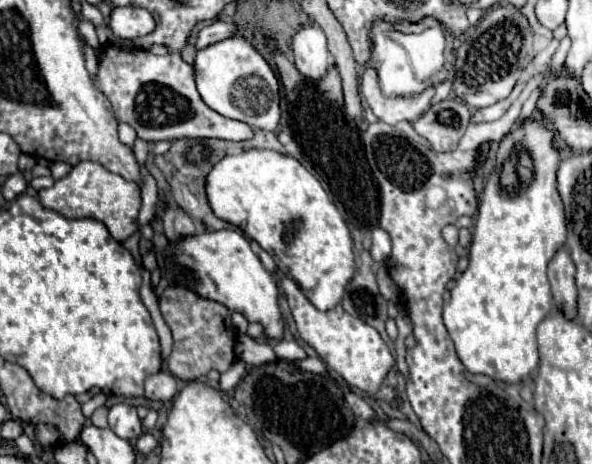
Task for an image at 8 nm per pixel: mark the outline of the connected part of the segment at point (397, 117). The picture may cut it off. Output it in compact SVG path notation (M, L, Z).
M368 67L362 75L360 81L360 95L368 101L370 109L374 111L374 115L384 121L384 123L400 123L400 121L410 121L414 123L424 111L428 111L430 107L430 99L434 95L434 87L428 87L424 93L416 95L416 97L384 97L380 87L378 87L378 79L376 79L376 71L372 67Z

